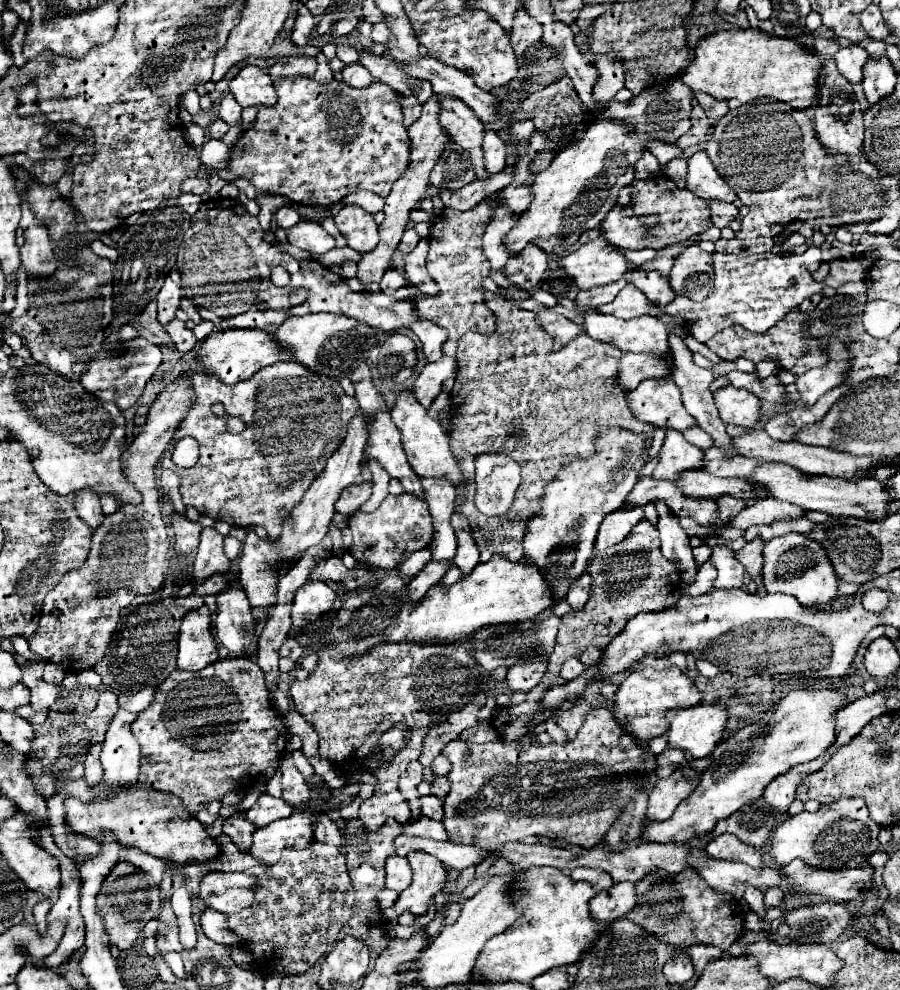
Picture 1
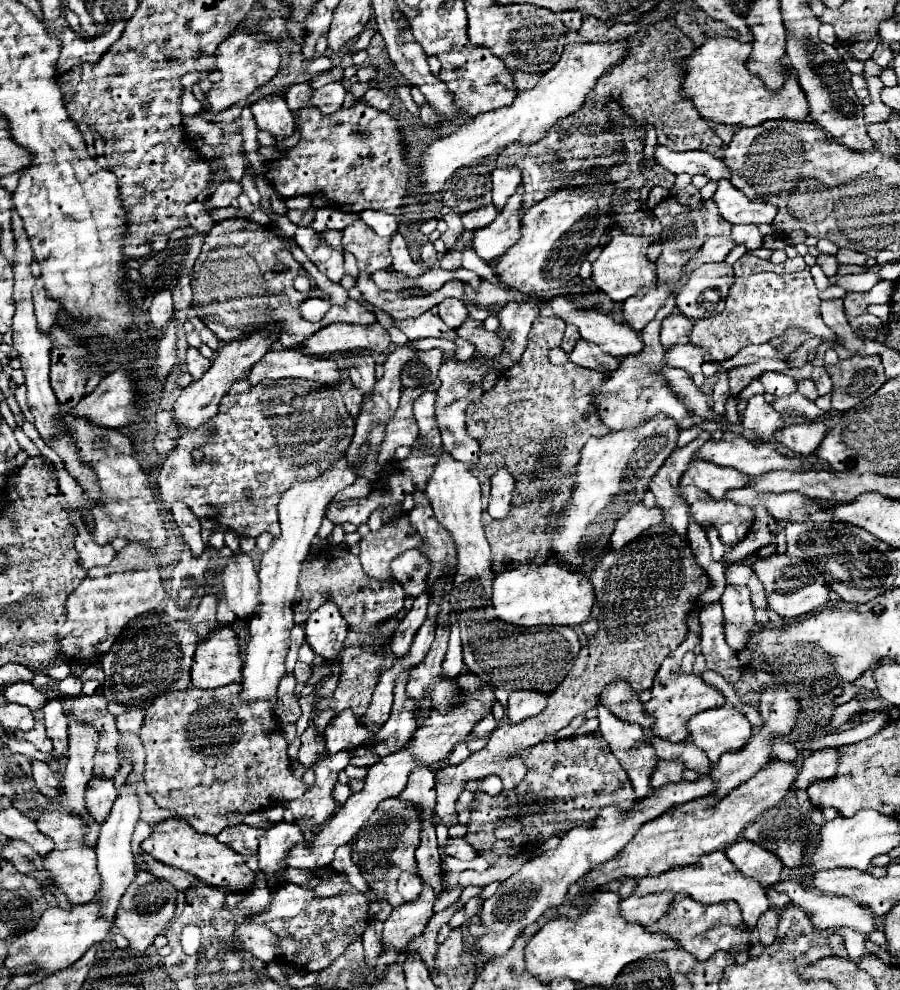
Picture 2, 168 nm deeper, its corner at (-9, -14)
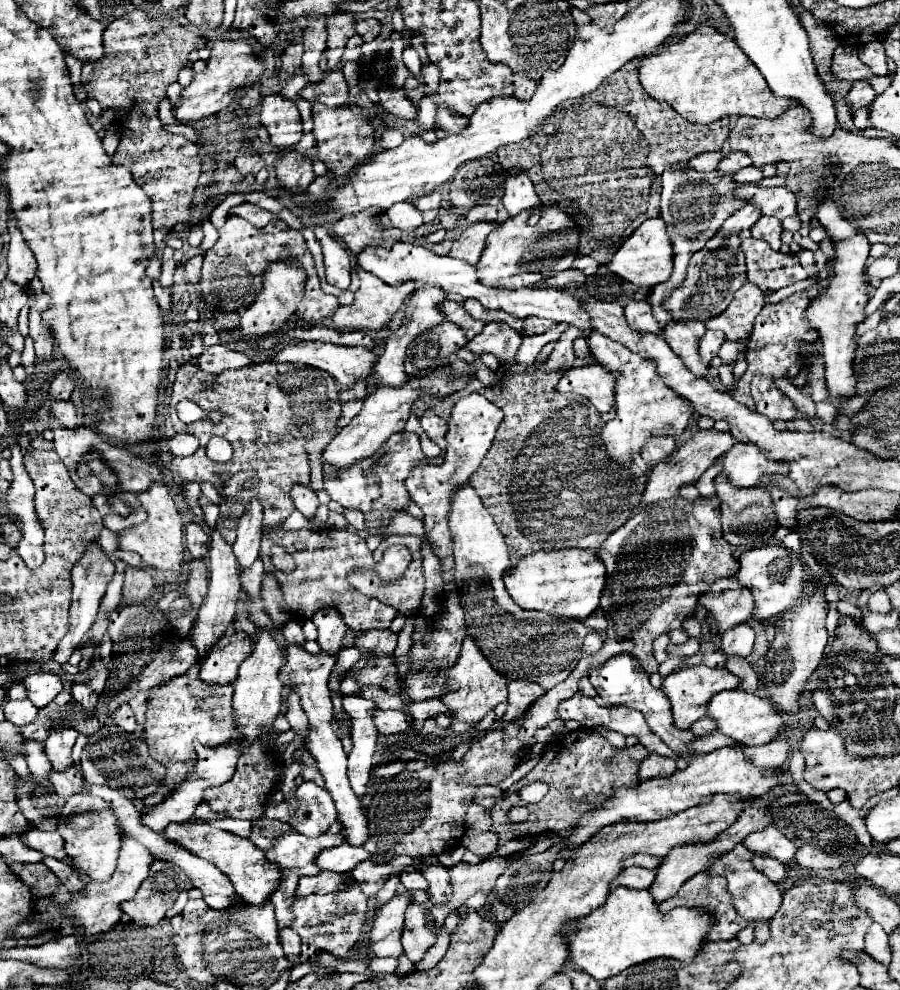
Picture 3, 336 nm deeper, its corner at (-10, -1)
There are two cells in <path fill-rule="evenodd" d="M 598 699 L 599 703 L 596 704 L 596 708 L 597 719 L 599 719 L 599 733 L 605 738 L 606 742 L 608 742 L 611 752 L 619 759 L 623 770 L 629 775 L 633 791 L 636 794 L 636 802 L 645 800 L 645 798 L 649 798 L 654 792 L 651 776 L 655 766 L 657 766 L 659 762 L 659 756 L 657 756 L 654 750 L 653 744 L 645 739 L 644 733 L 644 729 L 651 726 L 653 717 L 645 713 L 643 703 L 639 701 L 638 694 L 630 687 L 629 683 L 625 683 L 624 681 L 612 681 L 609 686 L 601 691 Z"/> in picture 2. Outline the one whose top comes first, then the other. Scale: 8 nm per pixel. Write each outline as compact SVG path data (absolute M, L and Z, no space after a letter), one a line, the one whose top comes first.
M612 681L609 686L601 691L598 699L602 706L606 706L610 713L624 722L640 724L643 729L650 727L653 722L653 717L645 713L643 703L639 701L638 694L630 687L629 683L625 683L624 681Z
M600 703L596 704L596 708L597 719L599 719L599 733L608 742L611 752L619 759L623 770L629 775L633 791L636 794L636 802L649 798L654 792L651 776L659 762L659 756L654 750L653 744L645 739L644 729L640 724L618 719L617 716L610 713L606 706L602 706Z

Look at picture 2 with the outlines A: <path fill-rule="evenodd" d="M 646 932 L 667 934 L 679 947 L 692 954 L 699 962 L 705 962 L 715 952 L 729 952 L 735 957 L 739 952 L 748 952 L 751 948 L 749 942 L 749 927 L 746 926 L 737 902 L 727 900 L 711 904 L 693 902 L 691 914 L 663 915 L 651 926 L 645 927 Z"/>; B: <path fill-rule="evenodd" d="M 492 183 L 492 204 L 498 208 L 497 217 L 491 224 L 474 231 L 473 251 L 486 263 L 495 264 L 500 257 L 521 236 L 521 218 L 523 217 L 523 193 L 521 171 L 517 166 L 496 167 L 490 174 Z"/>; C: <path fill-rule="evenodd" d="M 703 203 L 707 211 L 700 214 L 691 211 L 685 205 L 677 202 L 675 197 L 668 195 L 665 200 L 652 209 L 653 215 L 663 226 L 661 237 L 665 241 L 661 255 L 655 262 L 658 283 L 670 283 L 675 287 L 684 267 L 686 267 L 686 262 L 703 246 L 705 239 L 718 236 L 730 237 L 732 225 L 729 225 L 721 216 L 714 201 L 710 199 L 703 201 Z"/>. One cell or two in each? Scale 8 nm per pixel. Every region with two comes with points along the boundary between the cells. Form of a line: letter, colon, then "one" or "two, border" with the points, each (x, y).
A: one
B: two, border (521, 185), (508, 198), (498, 211)
C: one

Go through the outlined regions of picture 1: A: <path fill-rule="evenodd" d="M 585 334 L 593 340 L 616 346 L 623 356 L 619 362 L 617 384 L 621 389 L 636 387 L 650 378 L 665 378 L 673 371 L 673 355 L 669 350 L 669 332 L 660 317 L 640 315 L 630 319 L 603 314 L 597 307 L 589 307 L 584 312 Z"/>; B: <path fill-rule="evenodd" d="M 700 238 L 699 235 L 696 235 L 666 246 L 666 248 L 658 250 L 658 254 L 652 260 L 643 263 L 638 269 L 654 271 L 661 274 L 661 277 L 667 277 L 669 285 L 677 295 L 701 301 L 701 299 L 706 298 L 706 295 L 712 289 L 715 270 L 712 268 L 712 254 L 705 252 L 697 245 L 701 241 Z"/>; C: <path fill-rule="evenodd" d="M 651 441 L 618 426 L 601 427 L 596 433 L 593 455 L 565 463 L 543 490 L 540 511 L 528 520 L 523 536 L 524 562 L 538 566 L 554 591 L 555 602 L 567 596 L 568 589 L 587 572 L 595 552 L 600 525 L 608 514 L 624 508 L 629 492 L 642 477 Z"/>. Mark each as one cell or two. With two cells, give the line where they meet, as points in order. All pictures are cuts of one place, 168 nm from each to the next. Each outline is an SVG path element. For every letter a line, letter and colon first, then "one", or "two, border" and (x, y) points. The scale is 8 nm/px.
A: two, border (668, 349), (663, 352), (638, 351), (623, 353)
B: two, border (696, 245), (690, 245), (674, 261), (667, 277)
C: one

